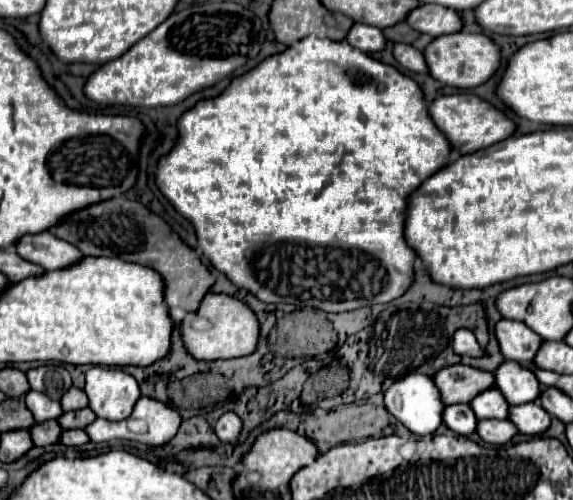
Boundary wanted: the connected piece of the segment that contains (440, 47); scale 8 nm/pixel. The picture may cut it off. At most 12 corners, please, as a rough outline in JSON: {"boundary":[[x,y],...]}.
{"boundary":[[483,33],[437,37],[425,51],[433,79],[479,87],[501,67]]}

